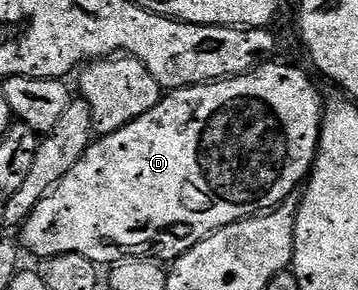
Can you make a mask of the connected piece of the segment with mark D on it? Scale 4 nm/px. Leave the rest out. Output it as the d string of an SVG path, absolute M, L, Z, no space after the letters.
M267 63L250 73L242 73L239 77L223 77L220 81L209 81L206 85L193 85L187 89L172 89L163 96L162 101L152 107L140 119L128 123L123 129L114 133L99 136L88 147L88 151L64 175L64 179L56 188L47 193L40 203L36 203L36 211L28 215L20 230L20 245L34 256L34 259L59 257L60 255L84 255L84 259L93 261L99 267L109 267L115 261L123 261L129 257L154 257L163 263L172 263L182 253L196 243L212 235L217 229L228 227L232 223L242 221L259 213L278 208L287 197L295 196L294 188L301 186L309 178L314 168L314 156L318 154L318 132L322 129L324 100L318 85L302 69L294 65L278 65Z

